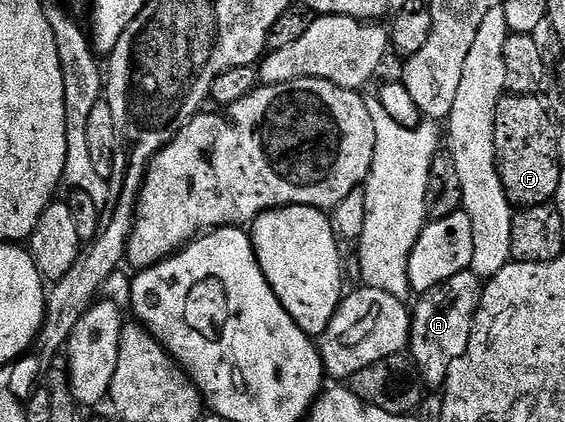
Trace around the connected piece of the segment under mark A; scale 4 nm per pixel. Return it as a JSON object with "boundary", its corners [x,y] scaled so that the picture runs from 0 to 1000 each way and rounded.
{"boundary":[[[837,642],[807,647],[793,666],[763,690],[752,692],[740,720],[731,720],[726,749],[726,818],[722,841],[738,865],[740,882],[747,886],[749,910],[761,922],[784,915],[800,874],[800,865],[828,827],[828,808],[835,799],[839,754],[853,711],[855,664],[848,661]]]}

